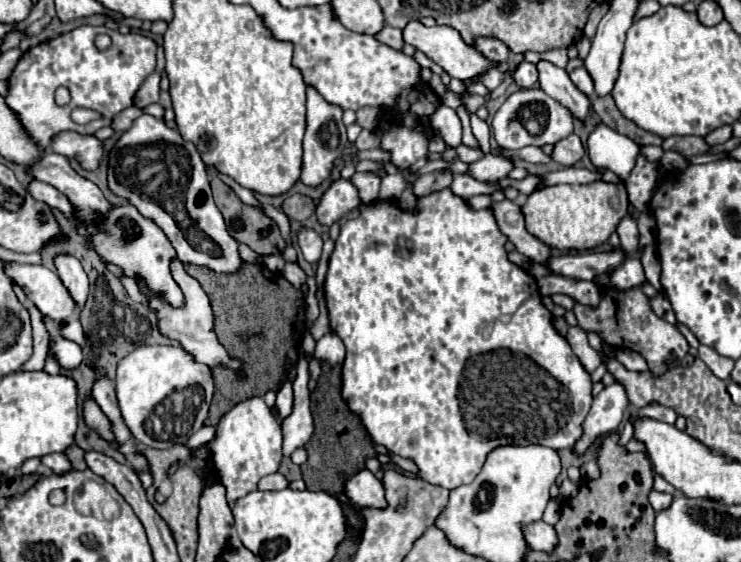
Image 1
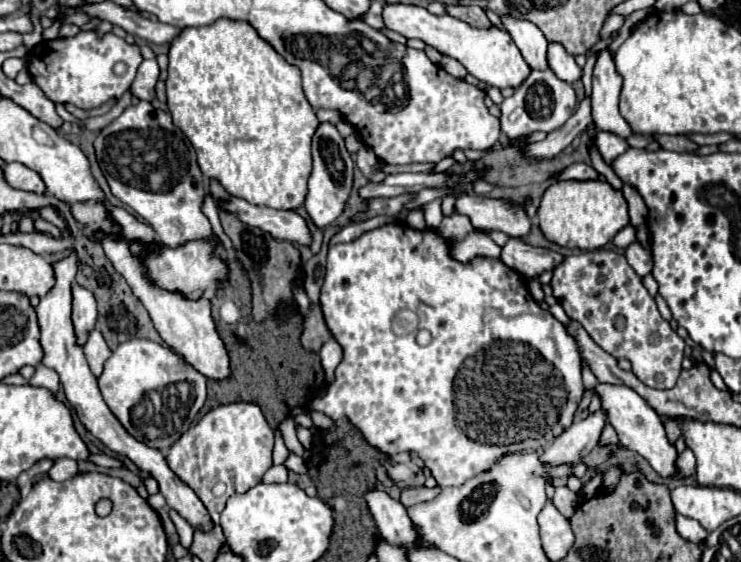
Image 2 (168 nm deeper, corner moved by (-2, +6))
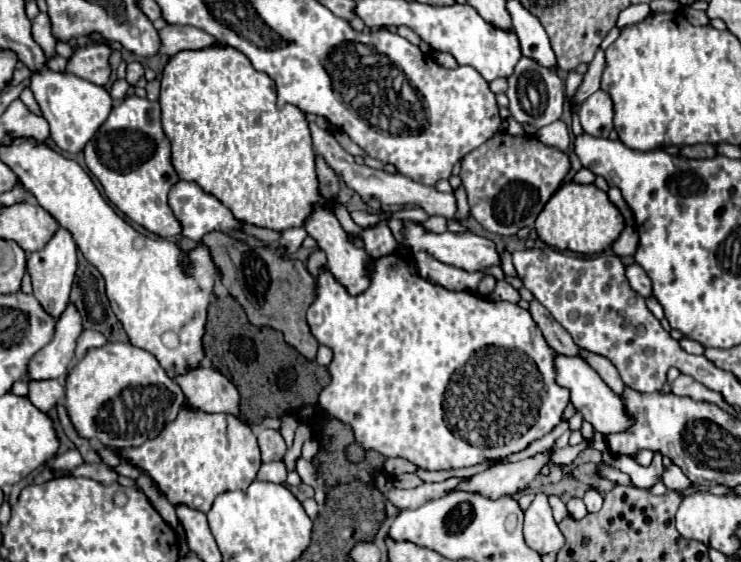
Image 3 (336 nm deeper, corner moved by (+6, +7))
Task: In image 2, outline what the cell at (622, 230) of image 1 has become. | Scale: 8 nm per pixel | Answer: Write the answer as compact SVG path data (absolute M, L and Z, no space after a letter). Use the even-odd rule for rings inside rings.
M631 244L631 246L625 250L625 256L627 256L629 266L631 266L641 278L647 276L647 274L651 274L651 268L653 268L651 252L645 250L641 244Z

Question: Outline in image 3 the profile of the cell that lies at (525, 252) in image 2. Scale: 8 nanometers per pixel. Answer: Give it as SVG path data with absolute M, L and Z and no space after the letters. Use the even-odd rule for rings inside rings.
M405 221L405 227L407 227L405 229L405 241L399 247L409 249L411 253L417 253L417 251L425 249L435 259L439 259L441 263L447 263L447 265L453 265L453 267L459 267L459 269L465 269L465 271L479 271L479 269L487 269L487 267L493 267L493 265L501 265L501 253L497 251L497 247L491 239L479 237L475 233L469 233L469 231L467 233L445 231L441 235L437 235L437 233L425 231L415 221Z

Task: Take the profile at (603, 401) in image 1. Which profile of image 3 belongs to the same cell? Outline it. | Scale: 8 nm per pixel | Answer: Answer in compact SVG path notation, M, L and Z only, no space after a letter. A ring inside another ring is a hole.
M553 449L537 453L517 463L489 467L483 473L473 475L469 481L463 481L457 489L471 491L471 493L483 493L491 499L497 499L503 495L517 495L519 491L529 487L529 483L541 473L545 465L551 465L551 453Z

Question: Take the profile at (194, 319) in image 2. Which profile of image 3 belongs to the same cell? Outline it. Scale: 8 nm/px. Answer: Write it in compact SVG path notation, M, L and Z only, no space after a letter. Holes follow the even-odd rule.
M189 367L187 373L177 375L175 381L181 385L187 401L207 413L233 413L239 415L239 393L227 377L217 369Z

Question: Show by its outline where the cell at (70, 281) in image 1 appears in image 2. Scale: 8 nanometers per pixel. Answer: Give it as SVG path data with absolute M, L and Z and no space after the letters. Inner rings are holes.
M75 284L75 290L73 290L73 326L75 326L79 346L83 346L87 342L87 336L95 328L95 322L97 322L97 304L95 304L93 294Z

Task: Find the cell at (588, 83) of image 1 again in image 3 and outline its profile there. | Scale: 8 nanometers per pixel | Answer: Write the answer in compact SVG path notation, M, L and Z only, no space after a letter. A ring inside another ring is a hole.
M507 1L507 9L513 17L515 33L521 43L521 53L525 57L531 57L533 61L539 61L539 65L543 67L555 69L555 53L541 23L529 11L525 11L517 1Z

